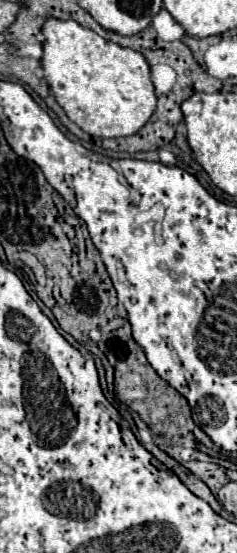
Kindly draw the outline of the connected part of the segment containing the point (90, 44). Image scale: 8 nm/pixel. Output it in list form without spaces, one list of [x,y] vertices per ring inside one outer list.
[[[50,17],[42,25],[42,69],[52,95],[82,131],[94,137],[126,137],[138,133],[156,109],[150,67],[142,53],[102,39],[76,21]]]

